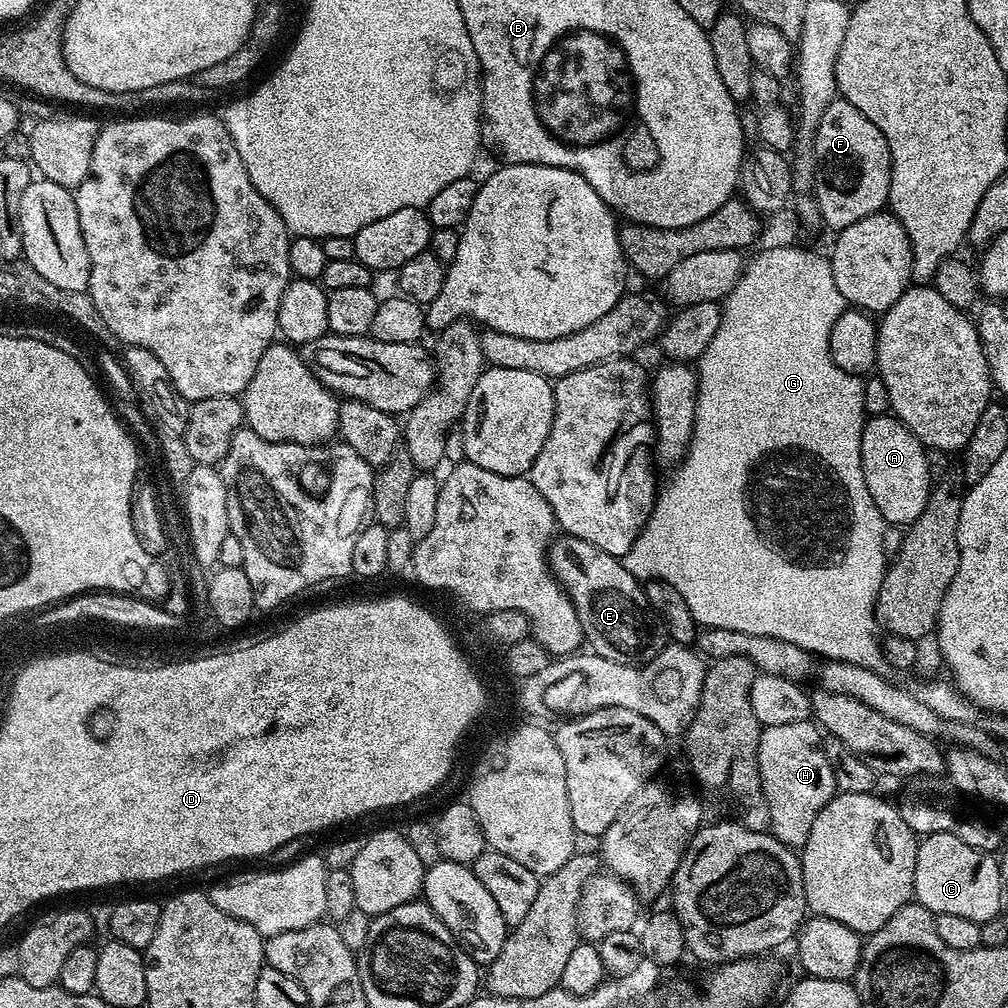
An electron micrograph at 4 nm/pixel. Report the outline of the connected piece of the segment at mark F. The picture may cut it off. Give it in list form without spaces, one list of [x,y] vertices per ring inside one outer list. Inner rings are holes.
[[[837,98],[826,106],[826,114],[822,114],[818,122],[815,150],[814,195],[825,225],[839,230],[850,226],[850,222],[858,222],[858,218],[881,211],[887,205],[892,169],[890,146],[882,130],[878,130],[878,126],[874,126],[858,106],[850,106],[850,102],[843,98]]]

